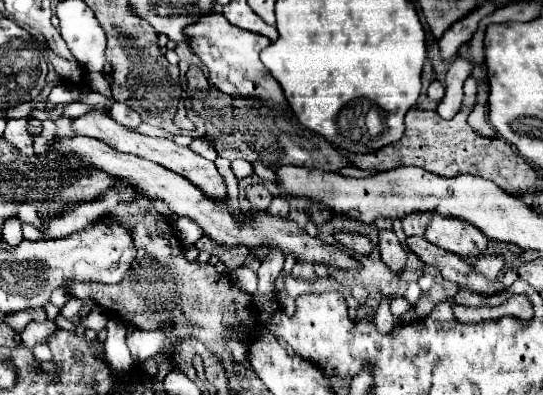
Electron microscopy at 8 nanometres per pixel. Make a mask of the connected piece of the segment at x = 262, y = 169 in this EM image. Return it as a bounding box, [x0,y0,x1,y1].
[252,161,276,183]

